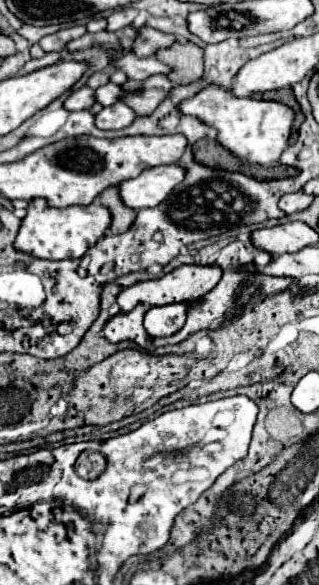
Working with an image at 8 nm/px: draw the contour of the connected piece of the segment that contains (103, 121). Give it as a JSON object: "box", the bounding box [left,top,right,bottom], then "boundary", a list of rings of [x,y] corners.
{"box":[96,102,136,130],"boundary":[[[116,102],[112,106],[106,106],[102,108],[98,114],[96,114],[96,126],[100,130],[120,130],[120,128],[126,128],[134,122],[136,114],[132,108],[124,106],[124,102]]]}

